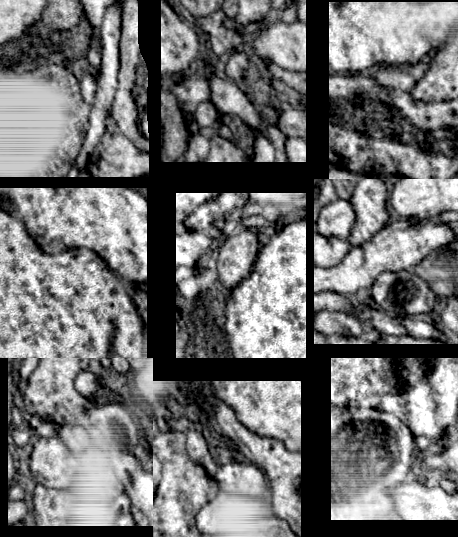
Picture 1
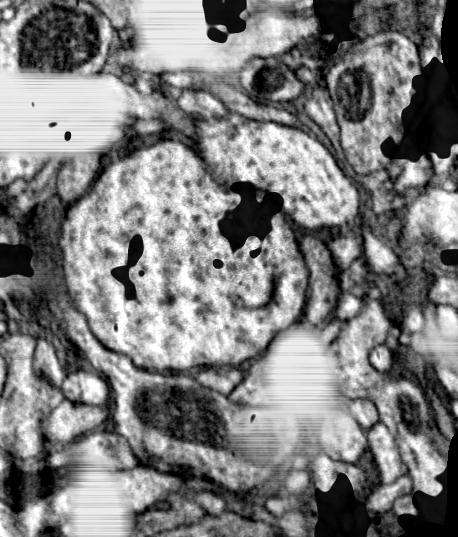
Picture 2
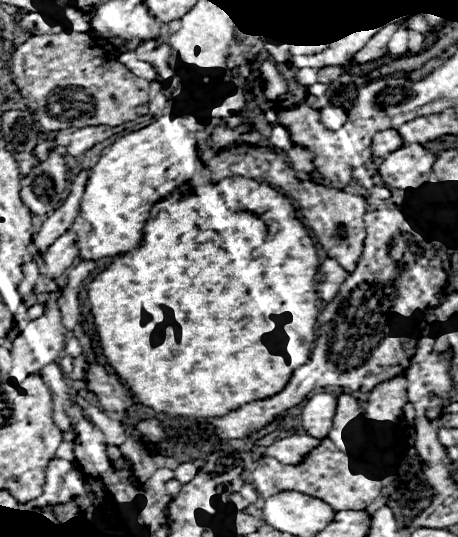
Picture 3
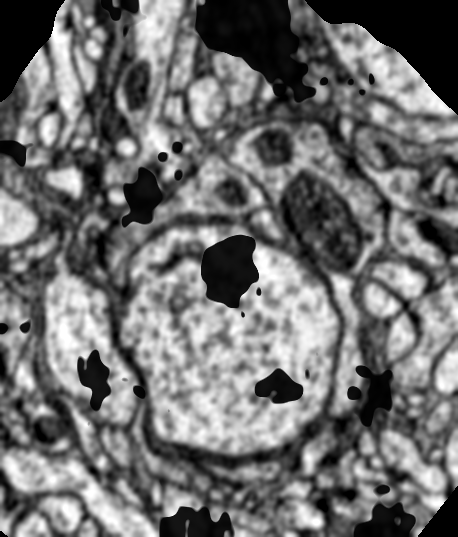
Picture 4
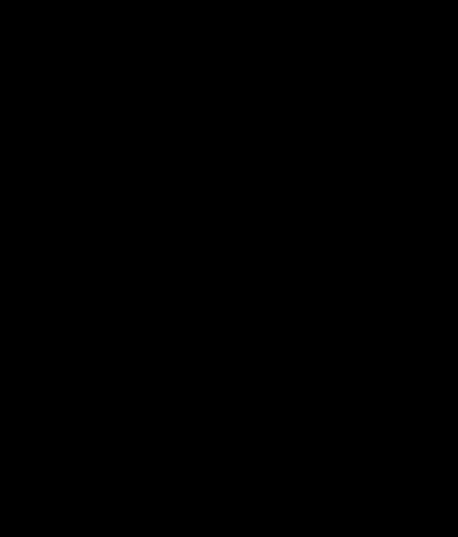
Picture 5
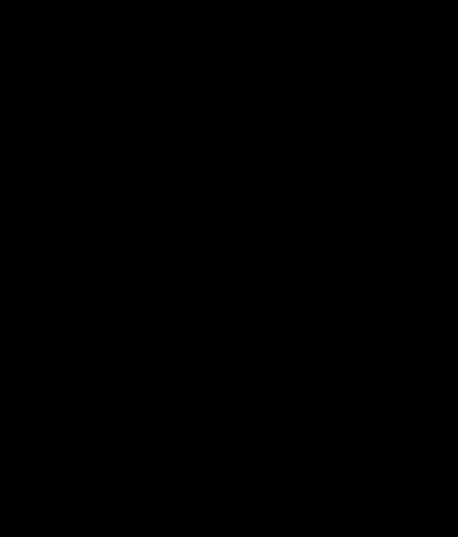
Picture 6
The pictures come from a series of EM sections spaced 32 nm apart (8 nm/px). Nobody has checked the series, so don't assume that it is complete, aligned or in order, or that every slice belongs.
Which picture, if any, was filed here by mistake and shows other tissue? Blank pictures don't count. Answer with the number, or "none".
none

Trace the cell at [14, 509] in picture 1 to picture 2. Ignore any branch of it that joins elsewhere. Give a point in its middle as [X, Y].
[297, 482]

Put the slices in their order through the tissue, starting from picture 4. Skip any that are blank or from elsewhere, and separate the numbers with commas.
4, 3, 2, 1

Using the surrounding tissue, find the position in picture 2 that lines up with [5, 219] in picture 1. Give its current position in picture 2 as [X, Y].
[183, 153]

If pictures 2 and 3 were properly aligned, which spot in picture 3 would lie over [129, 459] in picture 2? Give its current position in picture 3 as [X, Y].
[397, 381]

